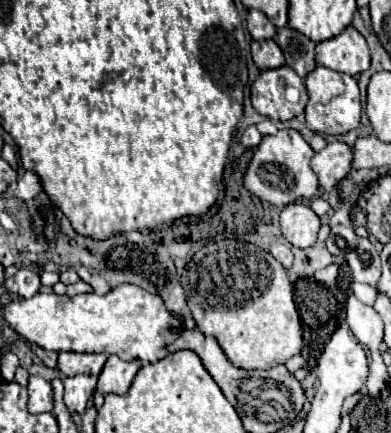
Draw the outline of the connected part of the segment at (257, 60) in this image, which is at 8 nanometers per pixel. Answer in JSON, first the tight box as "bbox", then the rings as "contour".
{"bbox":[251,39,285,69],"contour":[[[273,39],[253,41],[251,43],[251,55],[253,55],[253,63],[259,69],[277,69],[277,67],[285,65],[285,57]]]}

